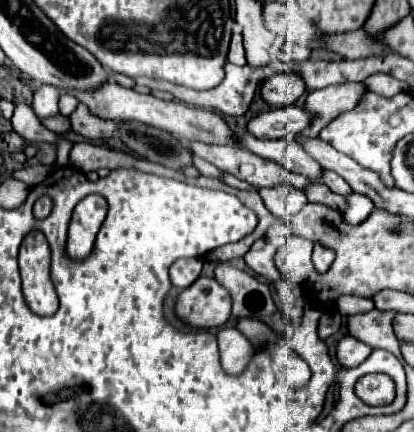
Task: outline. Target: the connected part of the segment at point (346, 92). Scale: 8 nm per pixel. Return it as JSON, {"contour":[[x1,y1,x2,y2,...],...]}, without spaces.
{"contour":[[361,81,339,83,319,91,311,91,307,97,305,109,309,109,311,113,317,113,317,125,313,125,313,129,305,129,305,133,297,135,295,141,299,137,317,137,319,131,325,127,325,123,333,121,335,117,339,117,349,109,355,109,363,101,365,93,367,93,367,85]]}

